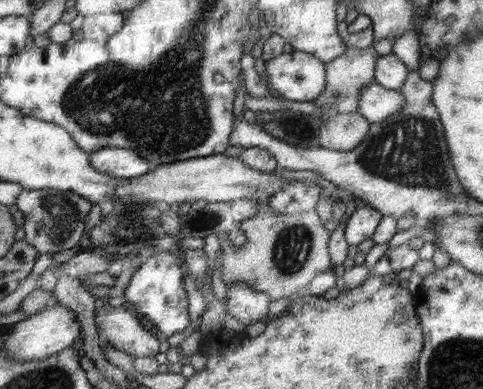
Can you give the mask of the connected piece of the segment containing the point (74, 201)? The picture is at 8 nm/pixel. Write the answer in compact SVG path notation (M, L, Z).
M55 189L22 190L18 196L18 209L24 214L25 242L32 244L38 253L57 253L69 250L80 243L87 232L85 219L92 209L92 203L74 192Z

